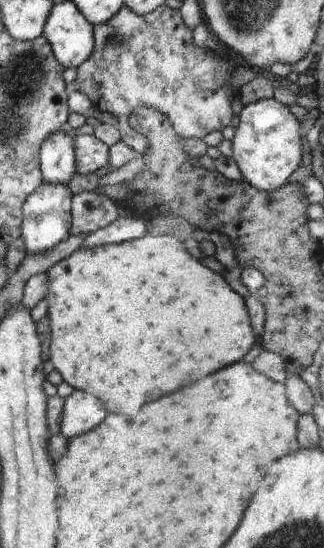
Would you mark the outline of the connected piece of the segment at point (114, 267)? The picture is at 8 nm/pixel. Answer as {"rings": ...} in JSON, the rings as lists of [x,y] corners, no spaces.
{"rings":[[[146,233],[139,239],[129,240],[113,245],[96,246],[96,248],[80,247],[66,260],[60,260],[46,273],[48,276],[48,292],[45,300],[48,302],[48,320],[50,324],[50,360],[52,366],[60,372],[63,381],[68,382],[76,390],[84,390],[90,394],[96,394],[96,398],[104,398],[108,402],[108,410],[132,414],[130,410],[140,410],[142,404],[158,400],[164,394],[170,394],[182,386],[190,386],[198,382],[200,378],[242,360],[242,356],[250,350],[254,344],[251,316],[248,316],[248,308],[244,306],[244,300],[237,292],[224,282],[224,277],[212,271],[201,261],[194,258],[188,251],[185,243],[173,235],[153,235]]]}

